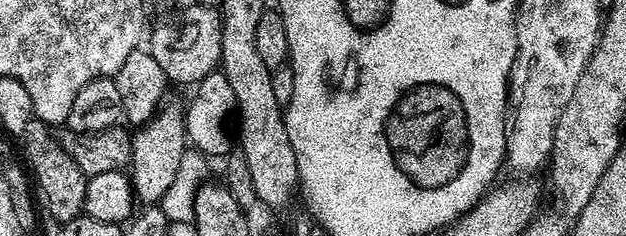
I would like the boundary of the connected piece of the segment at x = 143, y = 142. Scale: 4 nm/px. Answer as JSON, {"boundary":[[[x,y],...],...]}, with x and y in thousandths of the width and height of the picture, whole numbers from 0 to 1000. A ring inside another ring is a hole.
{"boundary":[[[264,419],[254,445],[252,470],[232,525],[214,551],[209,589],[206,746],[217,839],[230,873],[241,877],[254,860],[259,831],[264,826],[264,809],[268,805],[272,775],[281,754],[289,665],[302,631],[297,576],[299,500],[291,424],[286,432]]]}

